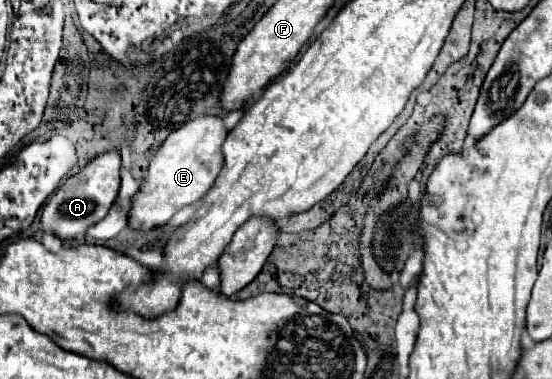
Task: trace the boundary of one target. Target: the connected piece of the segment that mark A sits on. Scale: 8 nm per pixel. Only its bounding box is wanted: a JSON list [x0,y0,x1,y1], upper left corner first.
[41,151,121,243]

